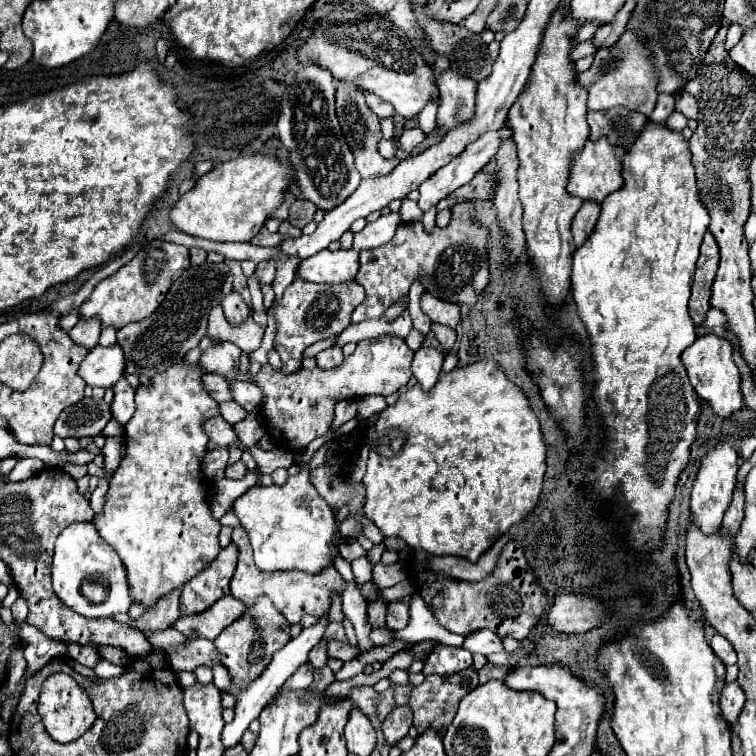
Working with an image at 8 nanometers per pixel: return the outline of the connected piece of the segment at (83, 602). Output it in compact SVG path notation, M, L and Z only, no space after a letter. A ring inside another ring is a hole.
M72 523L58 535L52 559L52 585L62 603L84 617L112 617L126 613L132 605L124 565L92 523Z

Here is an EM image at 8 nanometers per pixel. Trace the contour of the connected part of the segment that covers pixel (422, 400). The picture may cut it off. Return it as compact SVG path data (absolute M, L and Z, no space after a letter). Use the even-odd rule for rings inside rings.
M474 363L468 367L456 367L450 373L440 373L438 383L432 387L432 391L422 391L420 385L414 385L412 389L404 391L394 405L386 407L380 413L380 419L376 423L376 437L370 443L368 471L362 479L366 489L362 513L380 529L384 537L400 537L410 547L414 549L420 547L430 555L456 555L476 563L478 557L484 555L498 541L498 537L502 537L512 525L520 523L534 509L538 495L542 491L544 473L546 473L544 439L540 433L540 423L534 411L530 409L526 395L512 381L506 379L506 375L500 371L500 367L496 367L496 363Z

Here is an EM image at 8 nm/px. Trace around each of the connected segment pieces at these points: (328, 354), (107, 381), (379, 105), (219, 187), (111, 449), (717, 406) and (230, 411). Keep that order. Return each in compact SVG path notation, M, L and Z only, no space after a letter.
M330 347L330 349L320 351L316 355L316 361L318 361L318 367L322 367L322 369L334 369L344 361L344 355L342 355L340 347Z
M118 345L90 349L86 359L80 363L78 375L90 387L112 387L124 373L124 353Z
M366 93L366 99L368 99L368 107L378 115L378 117L392 117L394 115L394 109L390 103L382 101L380 97L376 97L374 93Z
M250 155L218 163L198 179L194 189L178 199L170 211L170 221L178 231L194 237L210 241L250 241L284 201L288 177L290 171L286 165L268 155Z
M106 437L106 447L102 451L104 451L104 469L106 471L118 469L126 451L124 437Z
M714 333L700 335L684 353L682 353L682 363L690 375L690 383L694 391L698 393L700 399L704 399L716 415L728 417L732 411L742 409L742 393L740 393L740 371L732 359L732 343L728 339L720 339Z
M224 401L224 403L220 403L220 415L222 415L230 425L234 425L234 423L242 421L248 413L242 413L242 409L236 405L236 401Z

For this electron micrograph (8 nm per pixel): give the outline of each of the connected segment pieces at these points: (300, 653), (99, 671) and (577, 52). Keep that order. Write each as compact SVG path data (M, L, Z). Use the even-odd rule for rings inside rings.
M324 615L324 617L318 617L318 623L316 623L316 625L308 627L308 629L302 629L302 633L300 633L296 639L292 639L286 647L282 647L280 651L276 651L276 655L272 657L272 663L266 667L266 671L264 671L256 681L252 681L248 687L244 687L244 689L234 687L232 677L230 677L230 673L226 671L226 667L216 665L216 667L212 669L212 671L214 671L214 683L216 683L216 687L218 687L220 691L226 691L226 693L230 693L230 695L236 697L236 705L234 705L236 717L234 717L234 721L228 723L228 725L224 727L224 731L222 731L222 745L224 745L224 749L230 749L230 747L234 747L234 745L240 743L240 739L242 739L244 731L248 729L248 725L250 725L254 719L258 719L260 711L272 701L272 697L280 691L280 687L284 685L284 681L286 681L304 661L308 661L310 649L322 641L322 635L324 635L328 623L330 623L328 617Z
M102 661L100 665L96 665L96 675L100 675L100 677L104 677L104 679L110 679L110 677L120 677L120 675L124 675L126 671L124 671L124 667L120 667L120 665L114 665L114 663L110 663L110 661Z
M586 41L586 43L580 43L580 45L572 47L572 51L570 51L570 59L572 59L572 61L578 61L580 57L594 55L594 53L596 53L596 51L594 51L594 47L592 47L592 41Z

